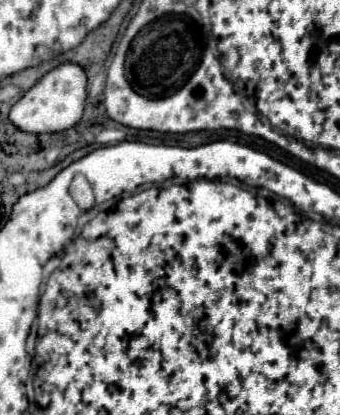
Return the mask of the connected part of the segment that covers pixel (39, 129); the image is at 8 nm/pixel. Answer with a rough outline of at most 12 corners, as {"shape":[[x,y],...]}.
{"shape":[[59,65],[11,109],[25,133],[79,123],[87,75]]}

